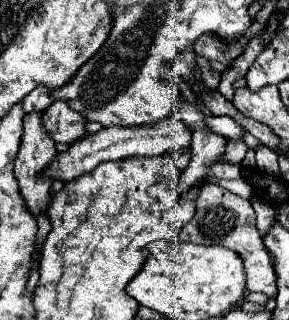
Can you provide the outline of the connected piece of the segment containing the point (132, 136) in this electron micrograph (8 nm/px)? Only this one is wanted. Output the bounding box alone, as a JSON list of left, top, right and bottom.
[46,116,192,182]

